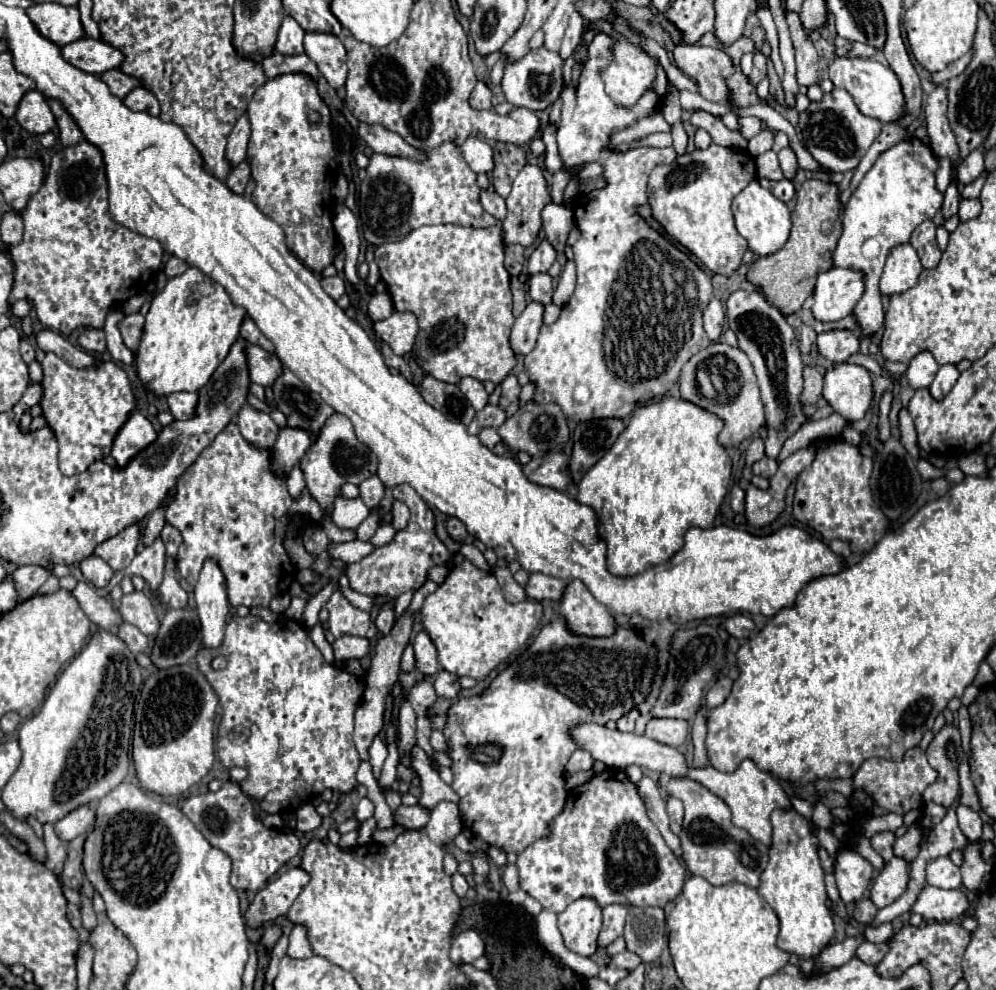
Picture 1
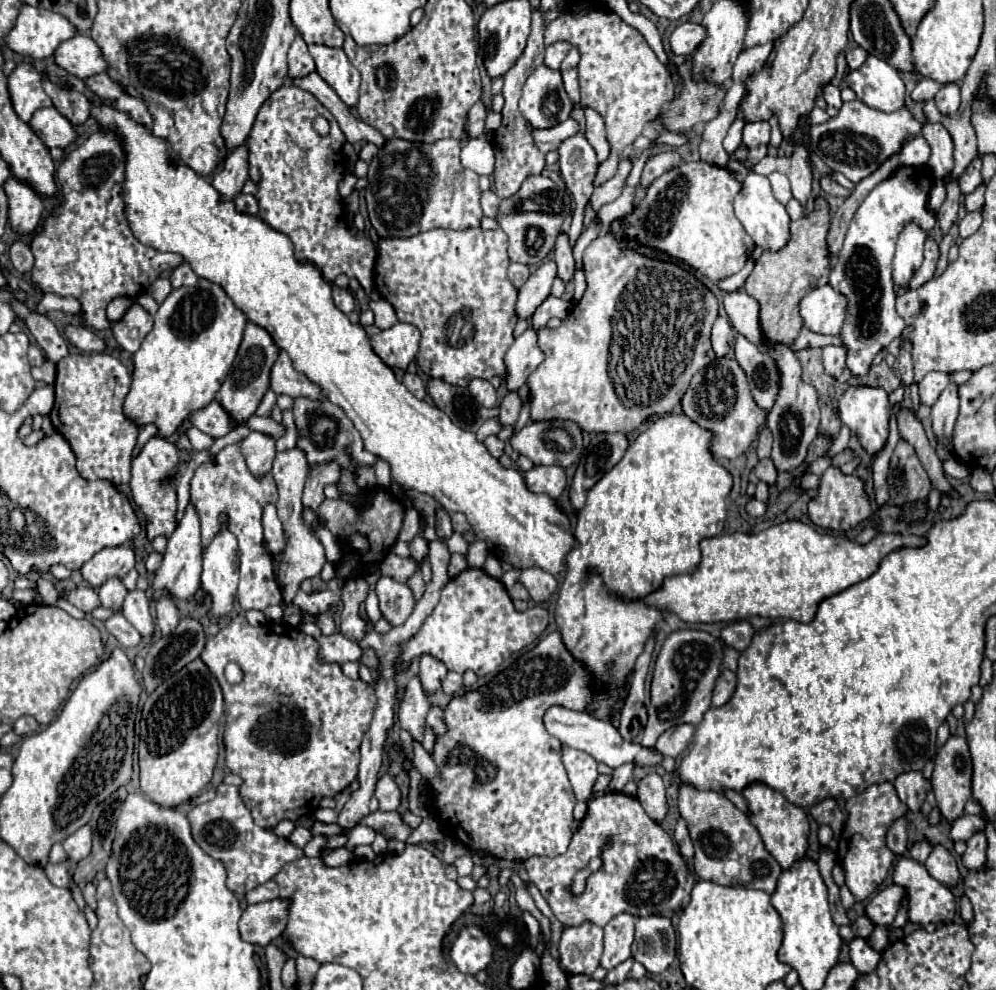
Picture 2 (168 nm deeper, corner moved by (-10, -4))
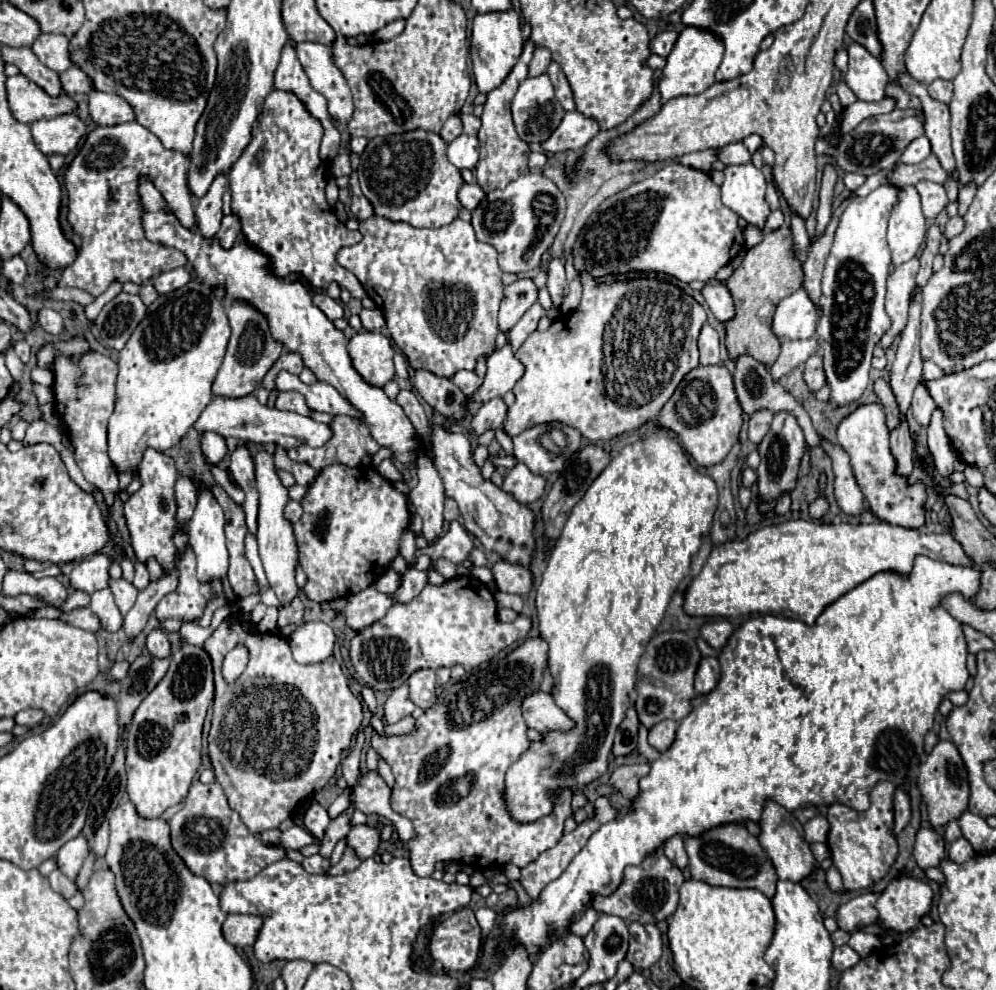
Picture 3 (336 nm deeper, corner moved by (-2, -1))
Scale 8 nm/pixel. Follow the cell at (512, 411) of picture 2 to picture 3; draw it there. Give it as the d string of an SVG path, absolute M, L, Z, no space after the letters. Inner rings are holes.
M493 398L481 406L481 410L473 416L473 432L483 434L485 430L497 430L503 426L507 418L507 406L503 398Z

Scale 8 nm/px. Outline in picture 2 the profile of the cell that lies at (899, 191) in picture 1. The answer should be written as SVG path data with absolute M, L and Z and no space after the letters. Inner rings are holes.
M901 167L897 169L889 179L881 181L867 197L865 201L859 205L859 209L855 211L853 215L853 221L847 229L847 235L845 235L845 243L839 251L839 257L837 257L837 263L831 267L831 273L829 273L829 285L843 293L847 297L847 309L845 309L845 323L841 327L841 333L839 333L839 341L841 345L847 349L847 369L851 371L853 377L863 377L867 375L871 363L873 363L873 357L877 353L881 353L893 339L901 337L903 329L905 329L905 321L897 315L895 311L895 283L891 279L891 261L893 261L893 255L895 255L895 241L897 241L897 235L901 233L901 229L909 223L909 221L917 221L925 231L931 231L935 227L935 213L931 213L927 209L927 195L929 195L929 189L931 189L933 181L931 181L931 171L929 167L925 167L923 171L921 169L915 169L915 167Z

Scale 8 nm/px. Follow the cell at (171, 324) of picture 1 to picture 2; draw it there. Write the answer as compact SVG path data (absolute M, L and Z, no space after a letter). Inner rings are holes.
M199 279L195 287L173 289L169 297L161 303L159 311L155 313L153 329L143 339L139 351L133 355L131 389L123 403L125 417L133 421L137 427L153 423L157 427L159 437L163 439L171 437L193 411L207 407L215 399L215 393L225 381L231 363L237 355L245 325L247 325L245 313L241 313L233 305L233 301L229 301L227 293L219 285Z

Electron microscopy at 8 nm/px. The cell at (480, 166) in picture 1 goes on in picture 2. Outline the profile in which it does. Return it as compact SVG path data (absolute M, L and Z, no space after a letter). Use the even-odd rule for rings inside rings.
M485 137L469 139L467 145L461 147L461 165L477 175L491 175L495 165L491 143Z

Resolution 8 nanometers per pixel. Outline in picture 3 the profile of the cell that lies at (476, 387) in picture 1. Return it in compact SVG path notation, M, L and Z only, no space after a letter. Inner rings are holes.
M459 370L451 380L461 388L461 392L463 392L465 396L475 394L475 392L479 390L481 382L483 382L475 372L469 372L469 370Z

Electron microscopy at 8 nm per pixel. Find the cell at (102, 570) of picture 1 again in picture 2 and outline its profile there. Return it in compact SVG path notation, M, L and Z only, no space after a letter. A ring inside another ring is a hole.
M113 577L113 579L105 581L105 583L97 589L97 595L99 595L101 607L113 607L115 611L121 611L121 605L123 605L123 599L125 599L125 595L127 595L127 589L123 587L121 579Z

